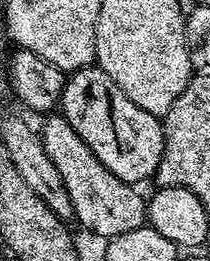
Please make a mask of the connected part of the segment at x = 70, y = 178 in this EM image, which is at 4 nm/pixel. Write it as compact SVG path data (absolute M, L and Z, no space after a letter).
M52 113L47 116L44 128L39 128L40 141L46 149L46 157L54 161L54 169L62 173L62 181L66 185L66 193L70 193L72 202L71 214L76 217L88 231L93 231L96 235L111 237L130 233L130 229L138 229L145 226L147 222L147 200L145 196L140 196L135 186L131 183L124 183L74 133L74 129L64 120L64 116L59 113Z

